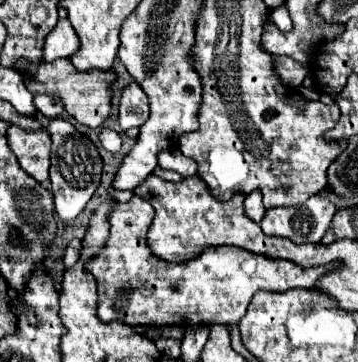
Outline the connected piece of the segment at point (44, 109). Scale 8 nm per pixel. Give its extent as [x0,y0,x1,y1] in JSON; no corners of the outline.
[35,96,63,118]

